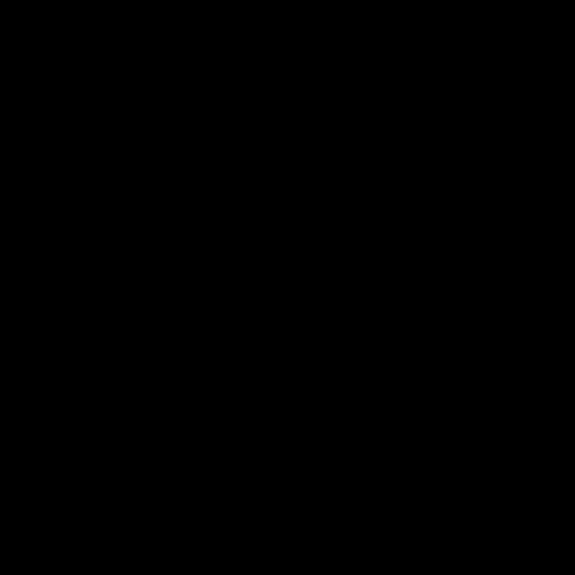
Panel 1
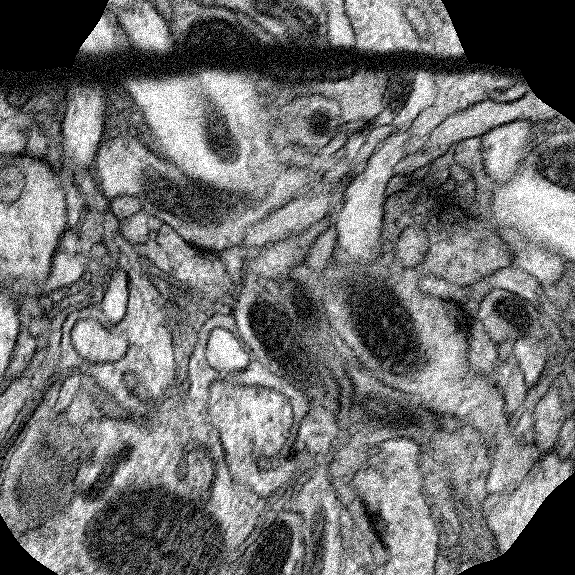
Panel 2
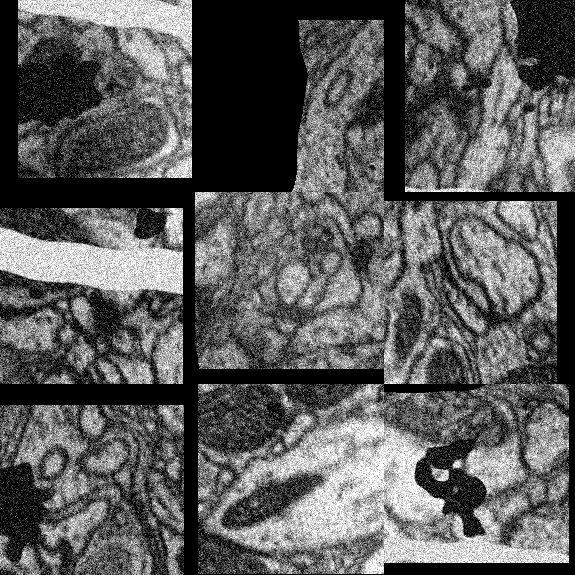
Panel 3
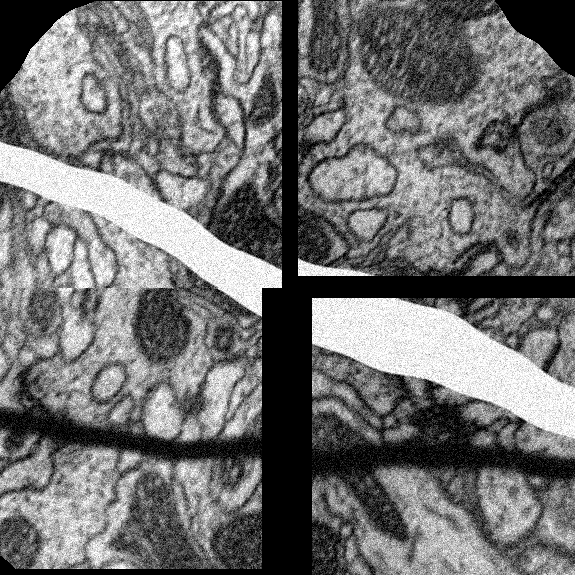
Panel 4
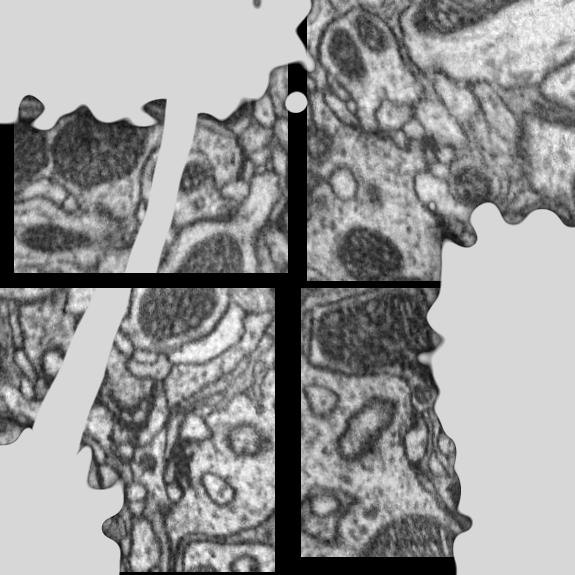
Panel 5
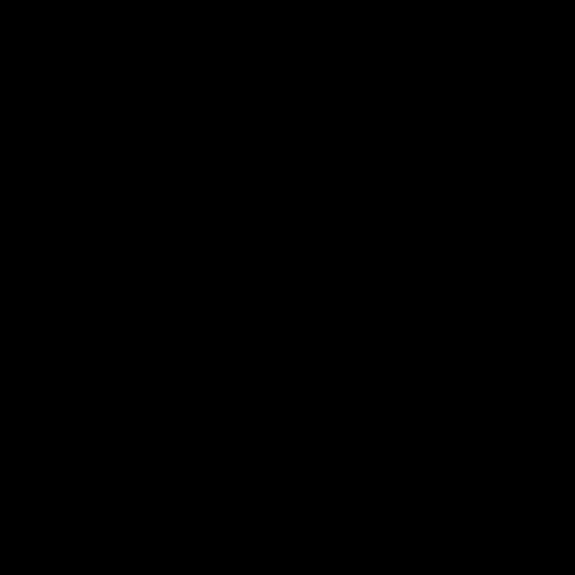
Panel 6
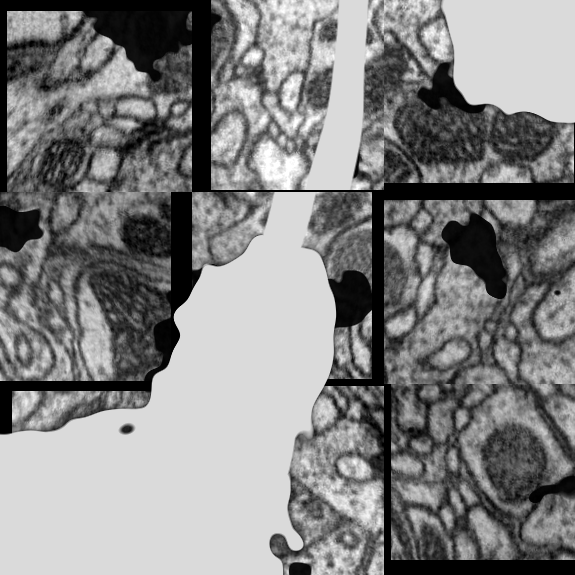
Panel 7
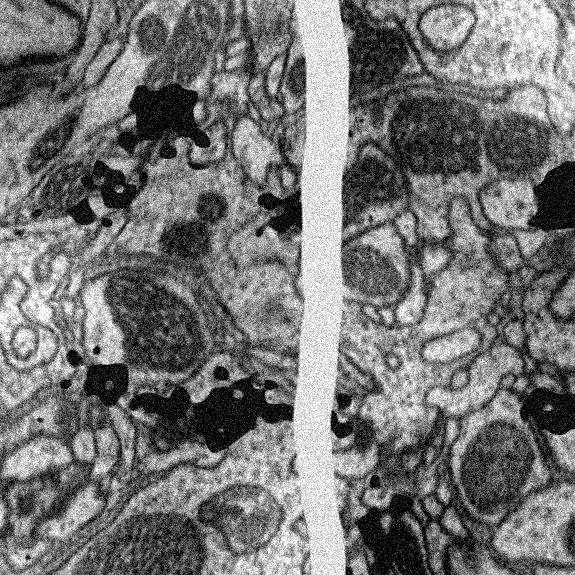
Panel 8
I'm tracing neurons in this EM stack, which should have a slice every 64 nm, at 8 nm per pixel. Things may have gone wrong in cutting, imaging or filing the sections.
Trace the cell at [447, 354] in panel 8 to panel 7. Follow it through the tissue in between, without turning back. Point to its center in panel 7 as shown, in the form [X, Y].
[457, 351]

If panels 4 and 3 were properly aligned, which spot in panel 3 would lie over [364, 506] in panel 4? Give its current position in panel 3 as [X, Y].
[288, 481]

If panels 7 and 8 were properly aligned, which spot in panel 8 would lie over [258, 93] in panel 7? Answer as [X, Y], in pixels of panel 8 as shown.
[241, 82]

